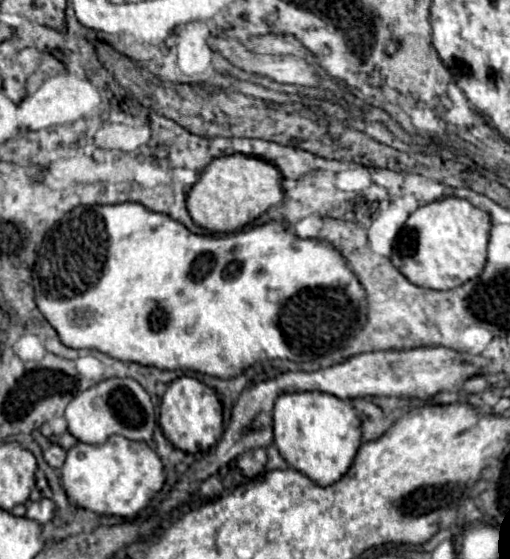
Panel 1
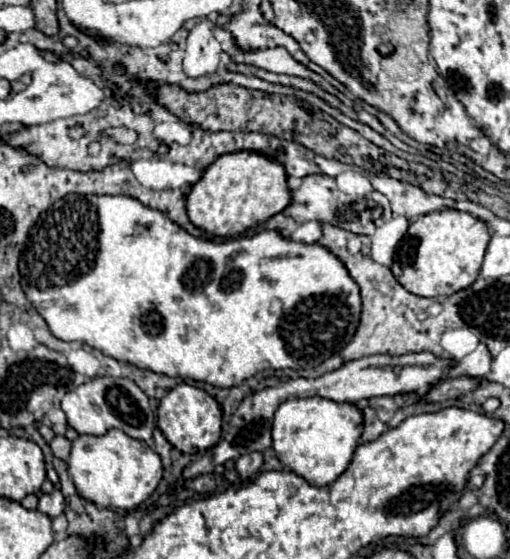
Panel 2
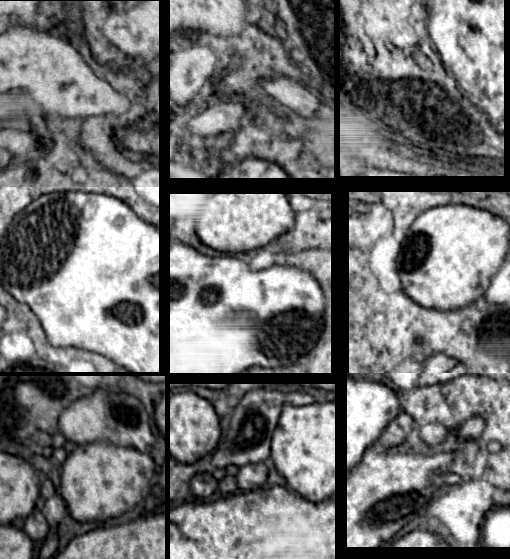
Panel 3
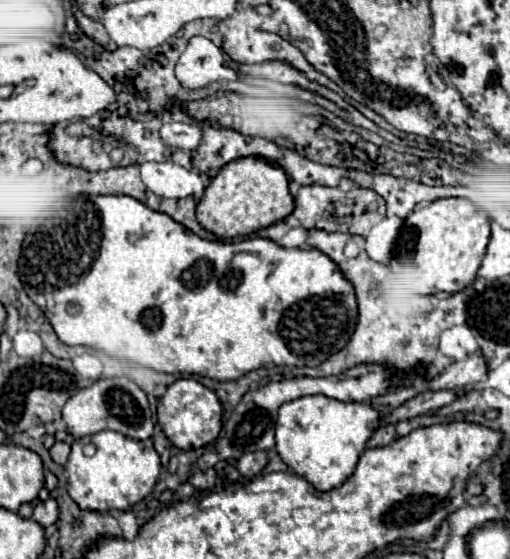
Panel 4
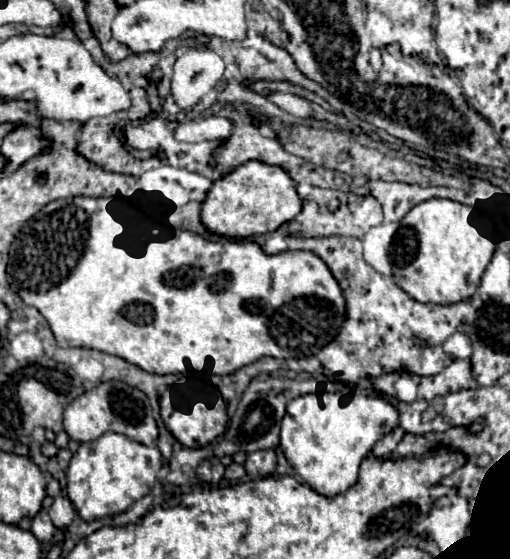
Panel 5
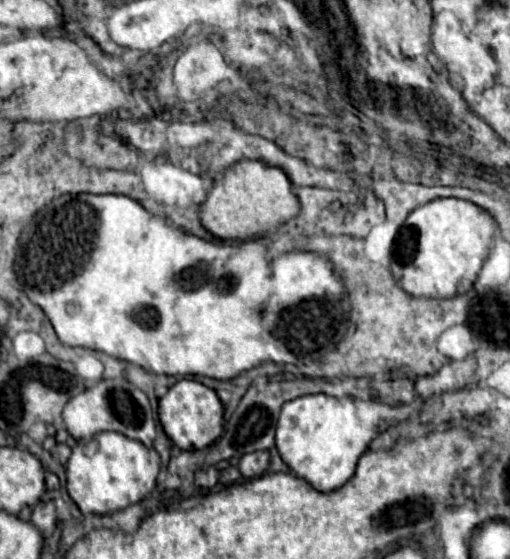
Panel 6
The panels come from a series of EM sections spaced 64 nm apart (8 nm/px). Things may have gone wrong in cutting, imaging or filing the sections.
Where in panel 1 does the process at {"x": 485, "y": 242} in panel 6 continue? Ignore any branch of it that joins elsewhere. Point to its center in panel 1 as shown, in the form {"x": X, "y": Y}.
{"x": 442, "y": 246}

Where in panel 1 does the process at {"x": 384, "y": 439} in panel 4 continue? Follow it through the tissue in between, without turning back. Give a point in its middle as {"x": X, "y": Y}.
{"x": 373, "y": 426}

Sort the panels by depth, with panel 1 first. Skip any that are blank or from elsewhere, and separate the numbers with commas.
1, 2, 4, 6, 5, 3

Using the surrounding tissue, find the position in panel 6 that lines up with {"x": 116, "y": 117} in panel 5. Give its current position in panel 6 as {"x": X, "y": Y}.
{"x": 117, "y": 116}

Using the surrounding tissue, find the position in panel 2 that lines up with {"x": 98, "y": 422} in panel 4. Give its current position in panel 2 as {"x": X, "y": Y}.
{"x": 99, "y": 420}

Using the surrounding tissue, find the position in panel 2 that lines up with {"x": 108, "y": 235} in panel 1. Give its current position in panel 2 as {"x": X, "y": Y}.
{"x": 102, "y": 226}

